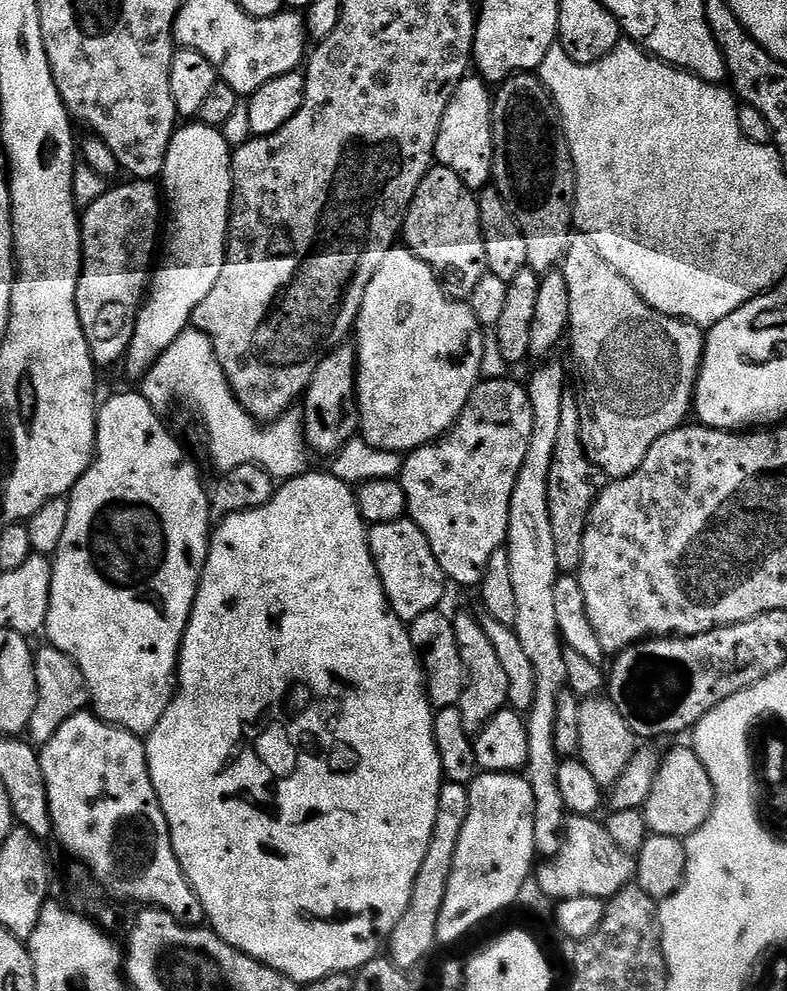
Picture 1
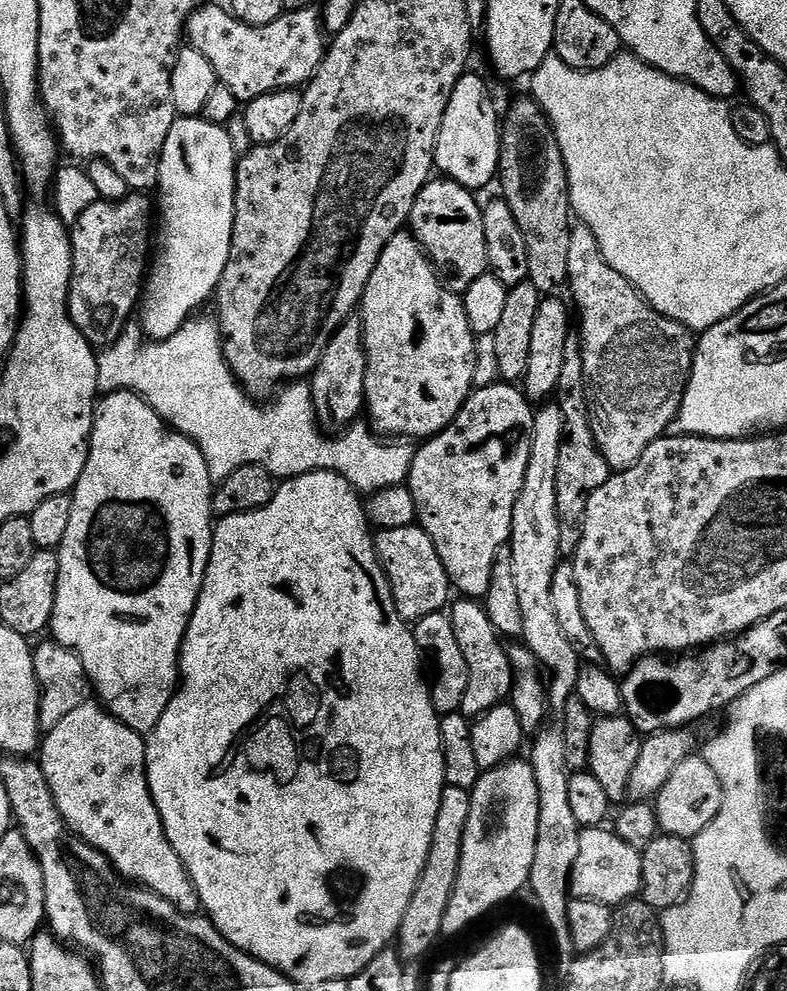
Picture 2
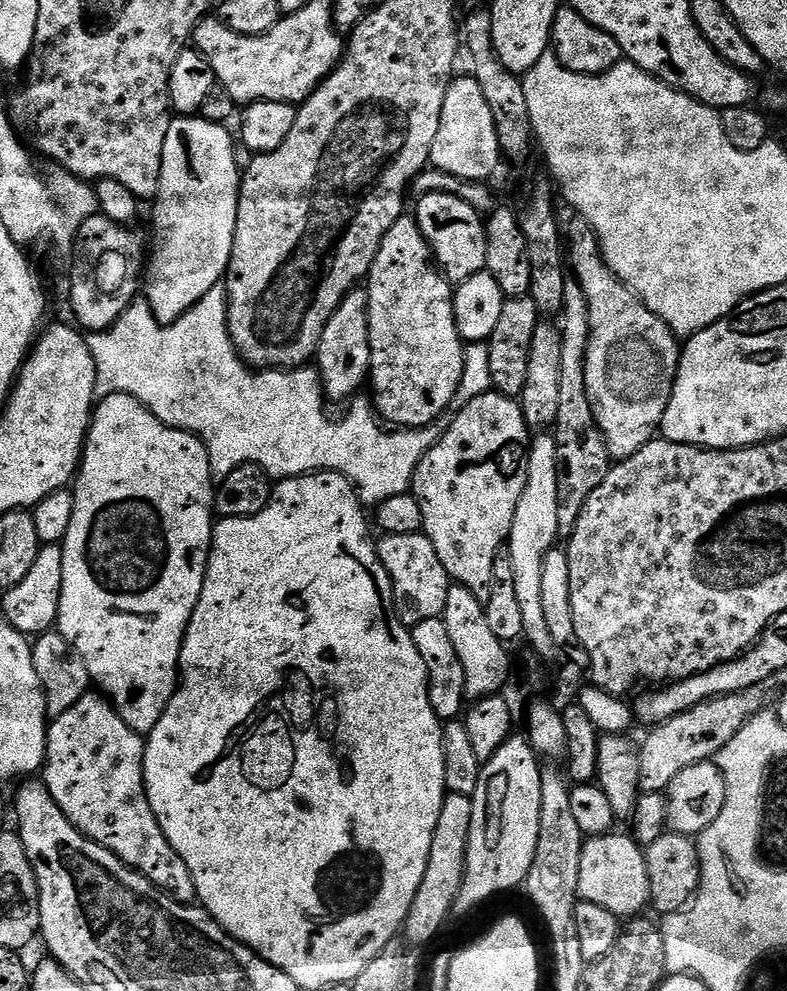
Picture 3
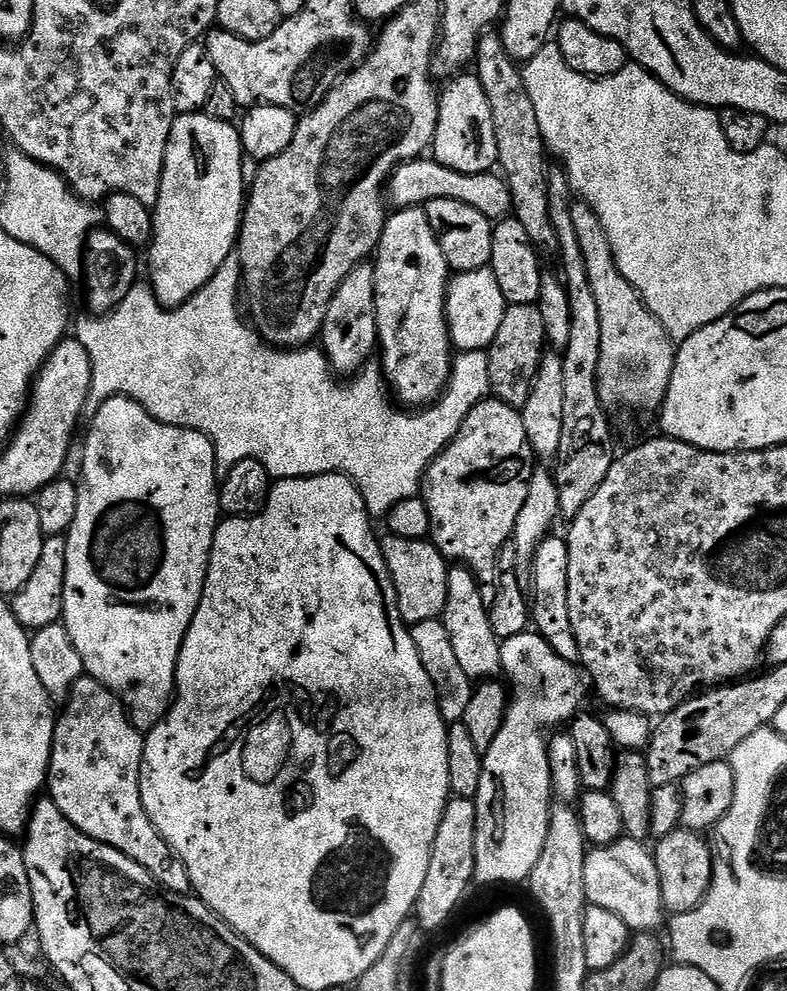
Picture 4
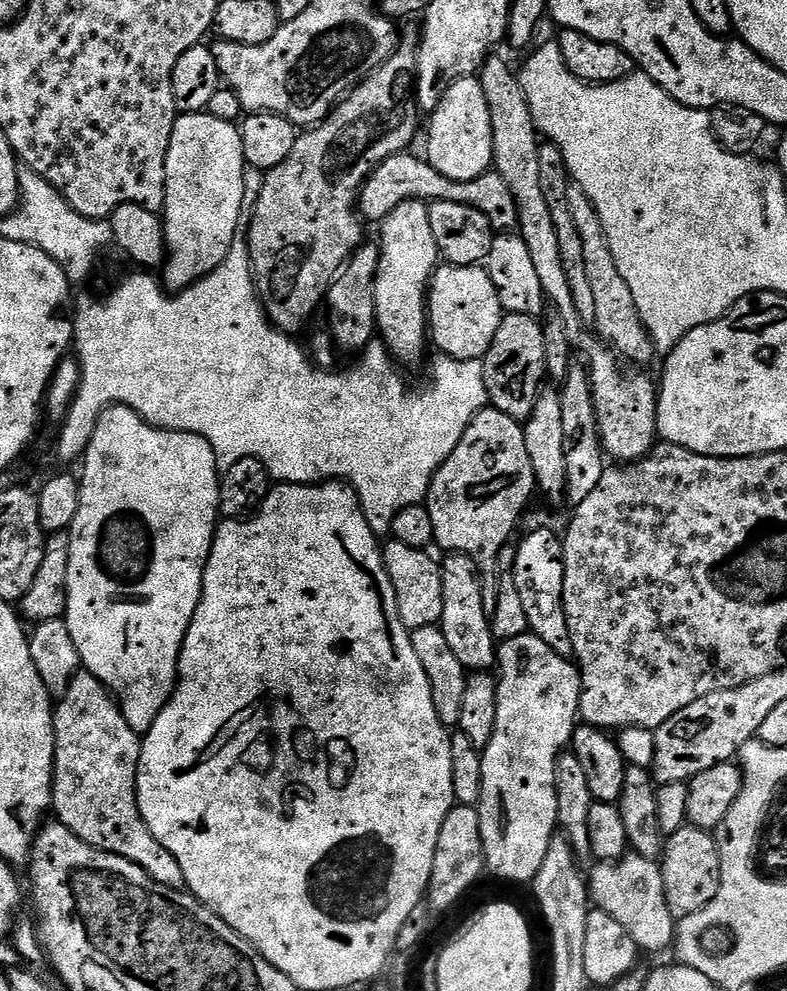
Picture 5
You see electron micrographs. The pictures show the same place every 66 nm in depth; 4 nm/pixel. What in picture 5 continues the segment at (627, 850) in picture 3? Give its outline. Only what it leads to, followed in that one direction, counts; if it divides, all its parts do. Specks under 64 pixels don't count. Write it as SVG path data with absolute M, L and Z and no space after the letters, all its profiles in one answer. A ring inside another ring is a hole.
M625 854L621 860L605 860L590 872L590 900L610 918L618 918L645 953L664 952L673 947L676 939L677 919L666 906L666 890L657 861L635 854Z

